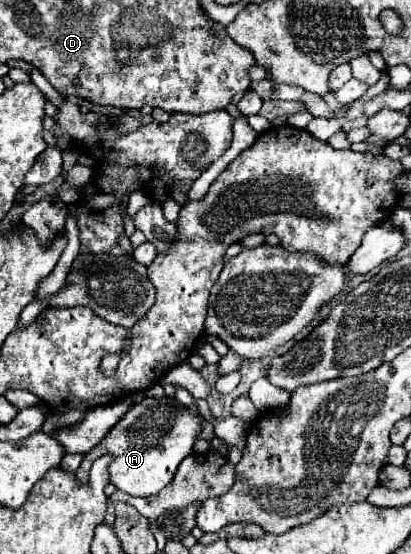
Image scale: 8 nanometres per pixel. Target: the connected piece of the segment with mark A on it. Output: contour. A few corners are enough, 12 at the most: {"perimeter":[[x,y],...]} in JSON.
{"perimeter":[[144,398],[84,454],[110,482],[158,494],[192,452],[204,418]]}

